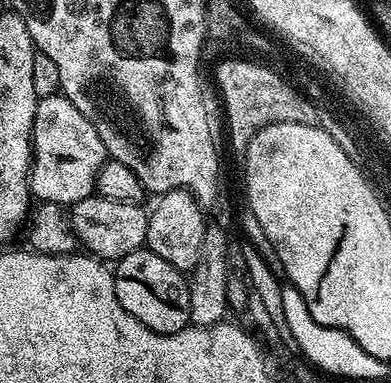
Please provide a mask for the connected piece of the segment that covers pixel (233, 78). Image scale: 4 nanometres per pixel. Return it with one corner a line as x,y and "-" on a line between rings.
225,64
213,76
219,84
219,93
223,96
223,109
227,112
227,129
231,132
231,145
239,151
246,150
248,143
258,129
273,123
304,123
312,121
314,114
311,106
304,104
296,93
278,77
255,65

